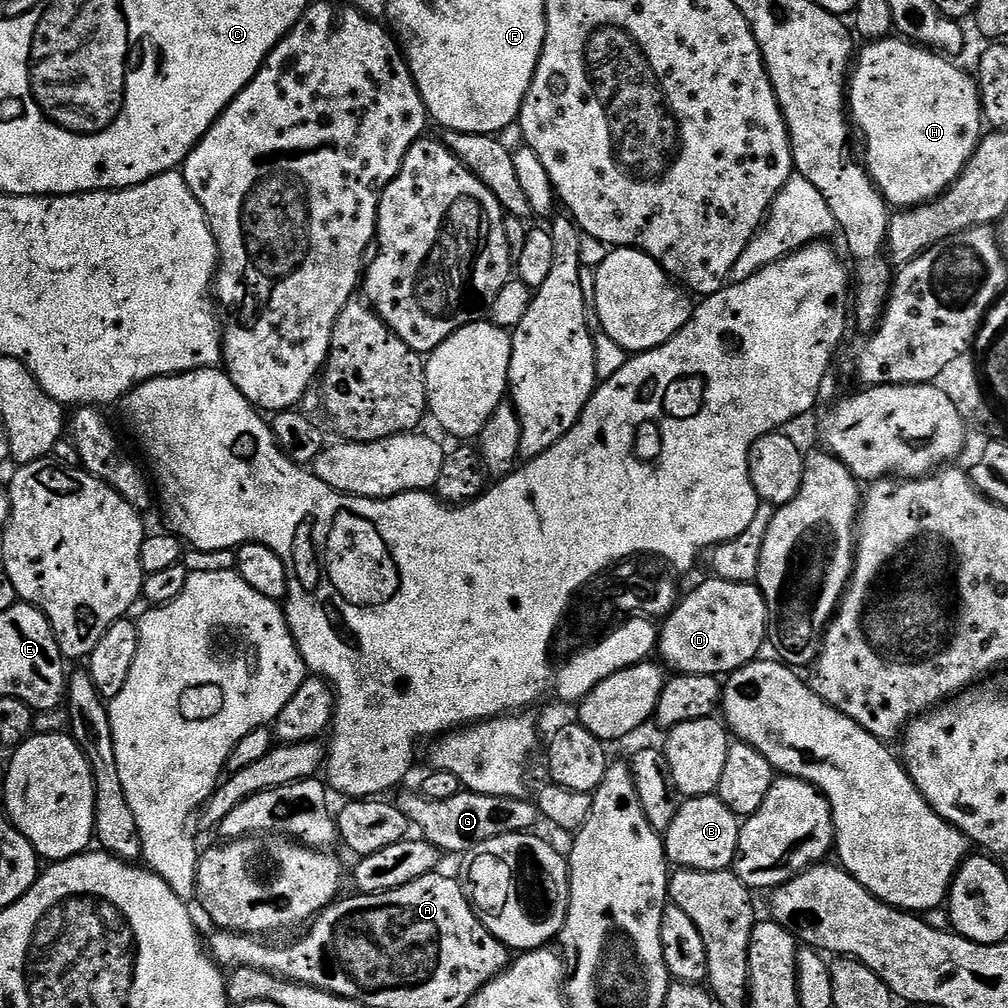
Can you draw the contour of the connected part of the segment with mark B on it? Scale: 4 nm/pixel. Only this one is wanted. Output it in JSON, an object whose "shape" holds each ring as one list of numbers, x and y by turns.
{"shape":[[715,794,685,799,678,814,674,814,674,822,670,822,668,831,662,836,669,865,680,870,693,868,707,872,731,869,738,850,741,823,741,817,735,816,730,806]]}

